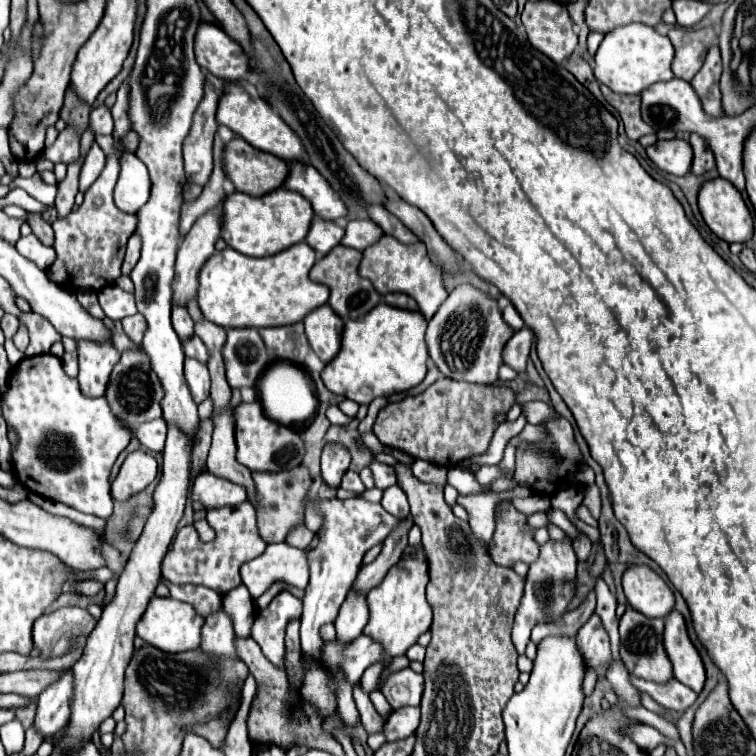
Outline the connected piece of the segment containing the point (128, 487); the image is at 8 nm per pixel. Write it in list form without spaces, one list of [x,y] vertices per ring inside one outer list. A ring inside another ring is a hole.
[[[132,452],[126,456],[118,476],[112,482],[112,498],[118,502],[130,500],[132,494],[144,490],[156,478],[156,460],[144,452]]]

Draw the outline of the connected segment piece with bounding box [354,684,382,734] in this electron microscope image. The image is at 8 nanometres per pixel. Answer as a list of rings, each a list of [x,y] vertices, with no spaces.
[[[360,684],[354,686],[354,700],[356,700],[356,706],[358,706],[358,712],[360,712],[360,720],[364,724],[364,728],[368,730],[368,734],[372,732],[378,732],[382,728],[382,718],[380,714],[376,712],[372,700],[370,700],[370,694],[362,690]]]

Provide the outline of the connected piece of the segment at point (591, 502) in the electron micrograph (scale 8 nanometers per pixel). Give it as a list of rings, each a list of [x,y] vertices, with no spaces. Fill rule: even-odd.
[[[590,486],[588,488],[588,494],[584,496],[584,502],[582,502],[590,512],[592,512],[592,516],[594,518],[600,518],[600,492],[598,492],[598,486]]]

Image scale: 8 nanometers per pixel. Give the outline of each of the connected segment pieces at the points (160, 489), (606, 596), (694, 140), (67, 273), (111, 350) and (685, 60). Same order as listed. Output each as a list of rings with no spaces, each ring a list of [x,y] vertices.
[[[168,424],[168,438],[166,438],[166,448],[164,448],[164,466],[162,466],[162,478],[154,490],[154,508],[152,508],[152,514],[148,516],[146,520],[146,526],[142,530],[142,536],[138,538],[138,542],[134,544],[134,550],[130,554],[130,560],[124,568],[124,572],[120,574],[120,580],[118,580],[118,586],[116,586],[116,594],[112,598],[110,604],[104,606],[102,610],[102,618],[98,620],[96,628],[90,632],[88,636],[88,644],[84,648],[84,656],[72,666],[72,672],[74,672],[74,678],[76,678],[76,686],[74,686],[74,702],[72,702],[72,714],[70,714],[70,724],[68,724],[68,730],[64,732],[64,736],[60,738],[58,744],[62,744],[64,748],[72,748],[76,750],[78,744],[86,742],[92,738],[94,730],[116,710],[116,706],[120,704],[122,700],[122,684],[124,684],[124,670],[128,666],[128,660],[134,652],[134,646],[132,646],[132,640],[134,640],[134,628],[136,628],[136,622],[142,618],[150,598],[154,596],[154,590],[160,582],[160,564],[170,548],[170,542],[176,534],[176,528],[178,528],[178,522],[182,520],[184,516],[184,508],[186,508],[186,498],[188,498],[188,488],[190,488],[190,470],[192,470],[192,452],[194,452],[194,446],[198,442],[198,432],[200,432],[200,426],[196,428],[196,432],[188,434],[184,432],[180,426],[176,424]]]
[[[597,578],[596,585],[596,608],[595,613],[598,614],[604,624],[605,630],[610,638],[612,657],[615,660],[620,658],[620,636],[618,631],[618,619],[616,617],[617,601],[603,578]]]
[[[692,134],[692,136],[690,136],[690,144],[692,144],[692,148],[694,148],[692,174],[694,174],[694,176],[702,176],[702,174],[714,170],[714,168],[716,168],[714,154],[712,154],[712,150],[706,146],[706,142],[704,142],[700,136]]]
[[[124,82],[118,90],[118,100],[112,106],[112,116],[114,116],[114,152],[106,156],[106,166],[98,180],[86,190],[84,202],[80,204],[78,210],[72,210],[68,216],[54,220],[54,250],[58,258],[54,264],[48,268],[48,276],[52,282],[64,286],[64,288],[90,288],[98,292],[100,288],[114,284],[114,280],[120,276],[120,266],[124,260],[126,252],[126,242],[134,234],[138,218],[136,214],[126,214],[114,204],[114,186],[120,176],[120,160],[124,156],[124,146],[122,138],[132,130],[132,122],[128,116],[128,82]]]
[[[76,340],[76,348],[80,360],[80,390],[86,396],[104,396],[110,370],[120,360],[120,352],[112,344],[112,340]]]
[[[674,26],[668,32],[668,38],[672,40],[672,44],[676,48],[676,56],[672,62],[674,76],[690,82],[696,76],[696,72],[702,68],[704,56],[716,36],[718,36],[716,28],[694,30],[694,28]]]

